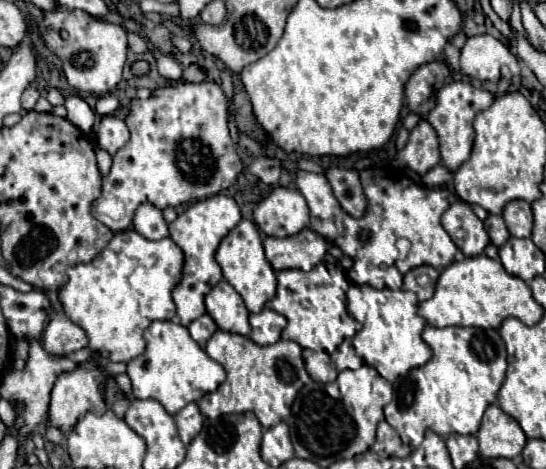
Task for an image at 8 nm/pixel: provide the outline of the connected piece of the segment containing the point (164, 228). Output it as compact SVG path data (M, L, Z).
M142 204L136 210L132 224L148 240L162 240L168 236L168 224L162 218L162 210L154 204Z

